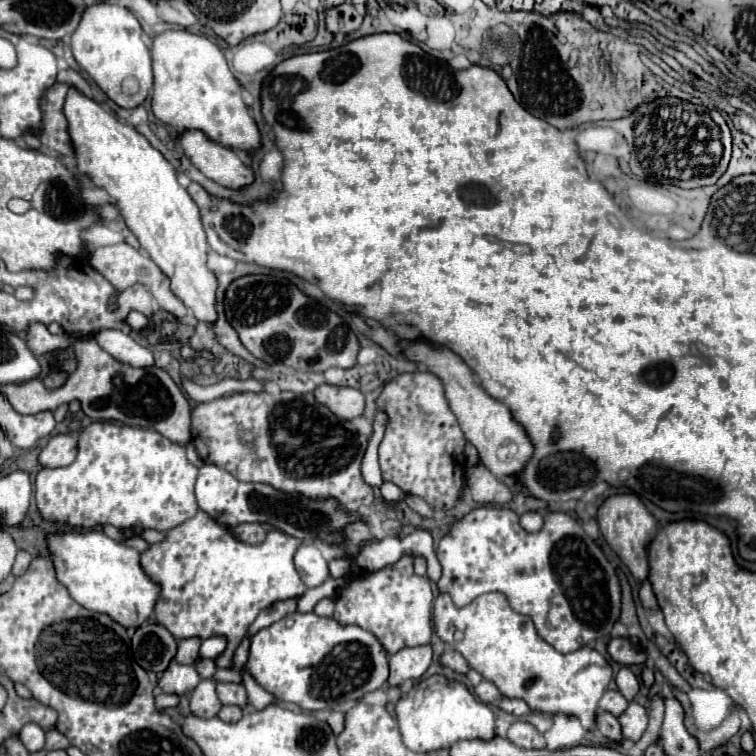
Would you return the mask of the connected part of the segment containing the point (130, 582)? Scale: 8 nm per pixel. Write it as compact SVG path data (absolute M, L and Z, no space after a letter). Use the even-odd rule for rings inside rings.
M98 530L50 534L48 542L56 576L80 606L112 616L112 620L124 628L138 628L154 614L156 600L160 598L160 584L156 584L140 566L138 550L120 544Z

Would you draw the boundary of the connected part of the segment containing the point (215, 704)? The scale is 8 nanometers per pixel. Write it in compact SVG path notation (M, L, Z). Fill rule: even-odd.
M200 680L190 694L190 710L198 718L214 718L222 708L214 680Z

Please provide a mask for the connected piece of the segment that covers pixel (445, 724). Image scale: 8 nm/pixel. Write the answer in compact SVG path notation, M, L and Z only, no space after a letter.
M432 676L416 684L406 698L398 700L396 718L402 740L412 752L432 752L450 748L458 740L492 740L496 736L492 708L480 702L464 684L450 682L442 676Z

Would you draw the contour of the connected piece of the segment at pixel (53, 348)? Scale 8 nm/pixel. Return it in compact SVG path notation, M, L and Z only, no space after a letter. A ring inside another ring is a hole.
M34 322L34 324L30 324L30 328L26 332L26 344L36 356L42 356L42 354L58 352L58 350L66 348L70 342L68 342L66 334L52 336L44 324Z

